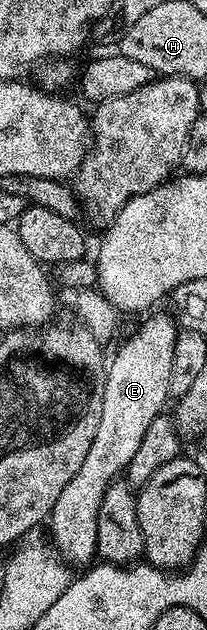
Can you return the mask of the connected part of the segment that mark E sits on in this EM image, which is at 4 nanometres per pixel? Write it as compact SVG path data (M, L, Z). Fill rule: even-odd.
M148 314L143 324L124 341L115 356L110 356L106 368L105 398L101 401L101 422L97 424L97 437L93 437L93 445L89 445L89 453L85 453L85 461L81 461L81 469L73 473L69 485L61 489L61 497L57 497L57 505L53 505L49 516L51 523L51 539L55 542L54 550L60 559L68 564L83 563L87 565L96 558L97 549L97 513L101 513L101 501L105 497L105 489L116 482L126 472L129 461L137 454L141 445L141 437L153 422L153 417L164 414L163 407L169 402L169 373L173 373L173 345L177 341L180 328L170 314Z

